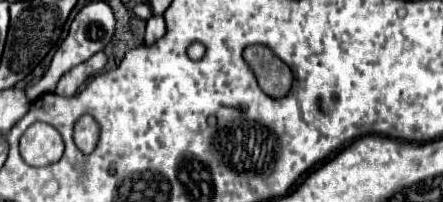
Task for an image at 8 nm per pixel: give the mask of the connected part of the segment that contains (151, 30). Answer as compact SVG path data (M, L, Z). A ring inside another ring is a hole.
M150 17L146 21L146 37L144 37L144 43L146 45L152 45L162 35L164 35L164 19L162 17Z

